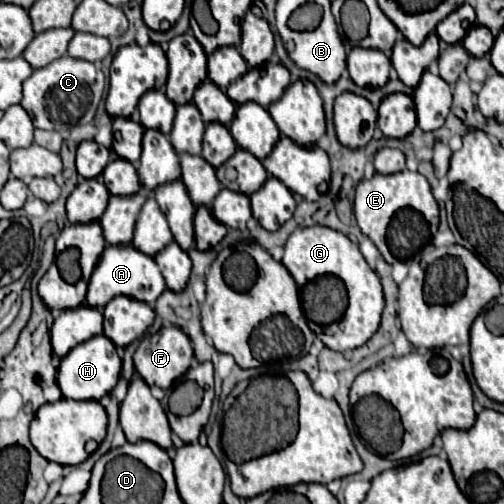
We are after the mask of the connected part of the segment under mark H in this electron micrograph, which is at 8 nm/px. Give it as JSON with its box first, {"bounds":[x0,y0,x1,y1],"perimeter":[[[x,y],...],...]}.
{"bounds":[57,335,121,401],"perimeter":[[[97,335],[97,337],[91,337],[89,341],[73,347],[63,357],[63,361],[57,369],[57,383],[63,391],[63,397],[67,397],[67,399],[99,401],[103,395],[113,391],[113,387],[117,385],[119,373],[121,373],[121,357],[117,353],[115,343],[105,335]]]}

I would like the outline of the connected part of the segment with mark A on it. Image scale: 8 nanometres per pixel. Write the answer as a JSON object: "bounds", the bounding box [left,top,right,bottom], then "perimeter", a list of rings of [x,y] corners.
{"bounds":[87,245,165,309],"perimeter":[[[107,245],[91,273],[87,303],[97,309],[103,309],[117,295],[127,295],[145,303],[155,303],[155,299],[165,291],[165,287],[165,279],[153,257],[141,253],[133,245]]]}

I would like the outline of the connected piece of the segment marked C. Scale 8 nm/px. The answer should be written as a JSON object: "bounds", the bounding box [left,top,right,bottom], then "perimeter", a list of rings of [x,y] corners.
{"bounds":[21,55,105,133],"perimeter":[[[67,55],[55,59],[47,67],[33,71],[33,75],[23,85],[21,107],[29,113],[37,129],[67,133],[75,125],[87,125],[89,121],[93,121],[103,95],[103,87],[105,75],[95,63],[73,59]]]}

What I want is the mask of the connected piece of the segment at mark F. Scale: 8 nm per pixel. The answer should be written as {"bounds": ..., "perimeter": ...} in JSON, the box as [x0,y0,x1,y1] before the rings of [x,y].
{"bounds":[133,325,193,389],"perimeter":[[[175,325],[171,327],[161,327],[155,335],[145,335],[133,355],[135,361],[135,369],[139,371],[139,375],[153,387],[161,387],[161,389],[169,389],[173,385],[173,381],[177,377],[181,377],[193,359],[193,347],[189,337]]]}

